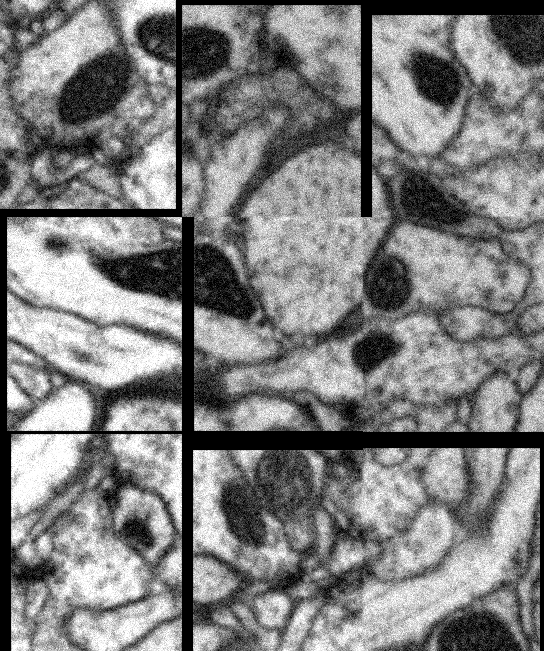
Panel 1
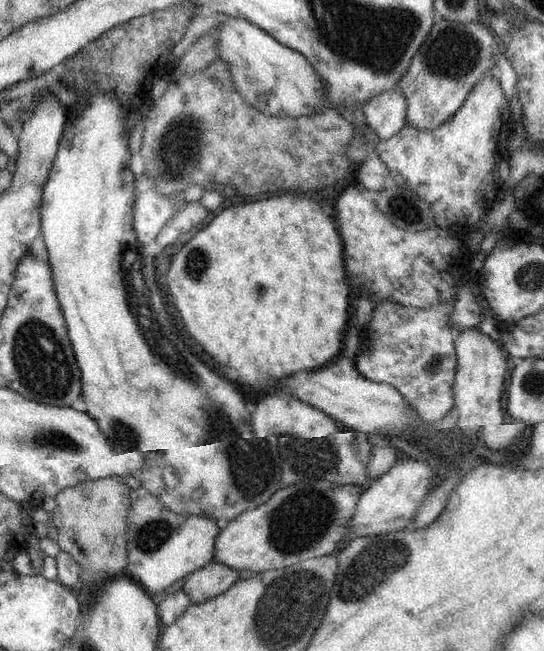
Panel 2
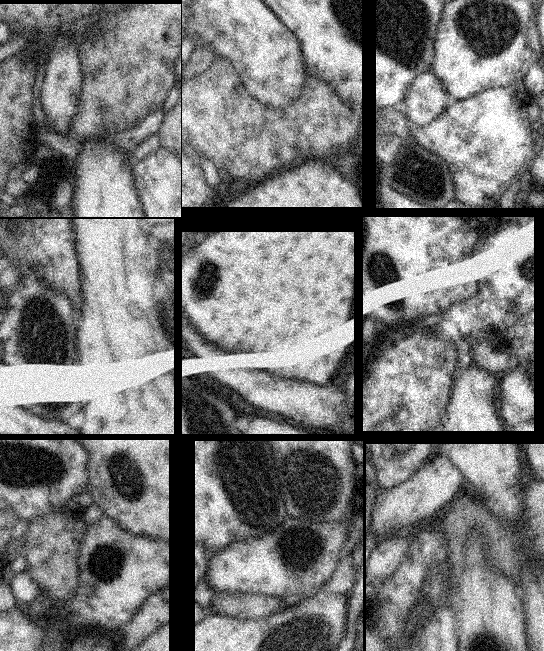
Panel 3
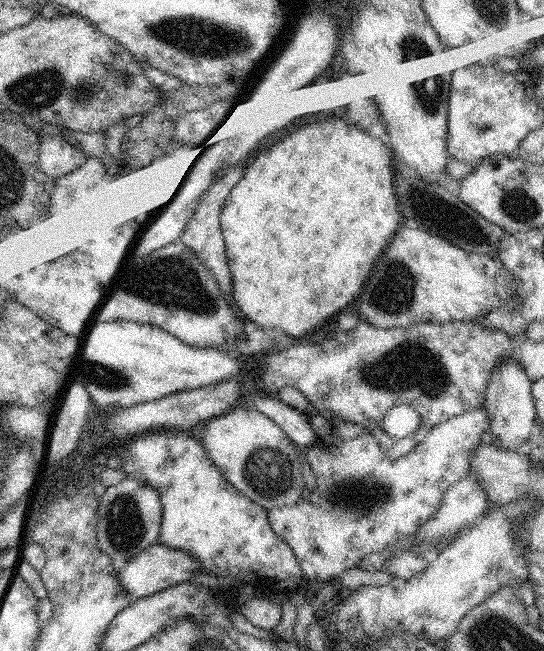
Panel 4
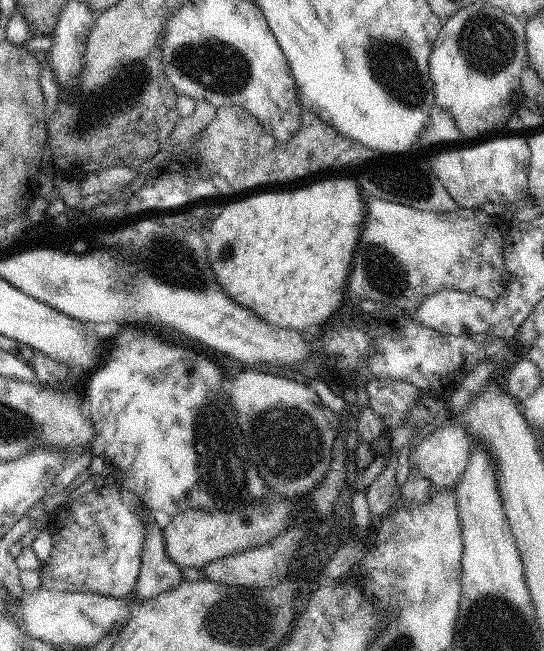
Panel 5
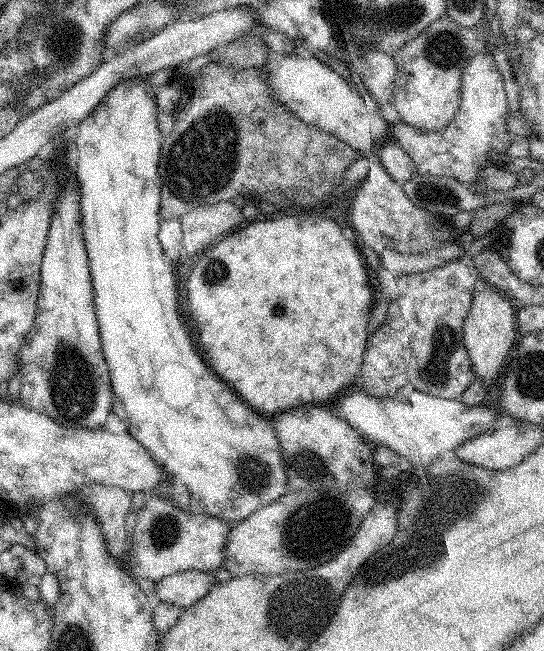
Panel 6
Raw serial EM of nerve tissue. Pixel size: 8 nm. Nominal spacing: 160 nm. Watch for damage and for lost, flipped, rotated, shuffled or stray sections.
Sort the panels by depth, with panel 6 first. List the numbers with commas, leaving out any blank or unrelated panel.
6, 2, 3, 5, 1, 4

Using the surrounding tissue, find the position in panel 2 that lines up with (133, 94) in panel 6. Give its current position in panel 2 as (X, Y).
(111, 75)

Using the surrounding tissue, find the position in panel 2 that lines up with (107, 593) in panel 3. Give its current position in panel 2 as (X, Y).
(135, 571)

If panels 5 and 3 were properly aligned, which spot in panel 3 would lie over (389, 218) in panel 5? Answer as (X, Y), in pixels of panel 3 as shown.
(392, 225)

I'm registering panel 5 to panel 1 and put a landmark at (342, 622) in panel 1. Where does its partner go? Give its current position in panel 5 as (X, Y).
(348, 602)

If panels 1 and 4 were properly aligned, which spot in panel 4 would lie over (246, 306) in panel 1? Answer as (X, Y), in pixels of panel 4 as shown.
(220, 313)

